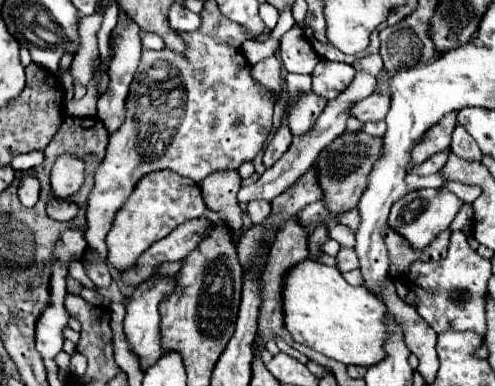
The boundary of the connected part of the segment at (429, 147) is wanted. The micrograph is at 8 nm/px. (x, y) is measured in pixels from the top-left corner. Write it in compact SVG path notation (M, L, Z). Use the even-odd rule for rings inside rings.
M449 112L447 116L443 116L443 120L439 120L435 126L431 126L423 134L419 144L415 144L415 148L411 150L411 166L421 164L427 158L431 158L433 154L447 150L451 146L451 132L457 122L455 118L457 118L457 112Z

